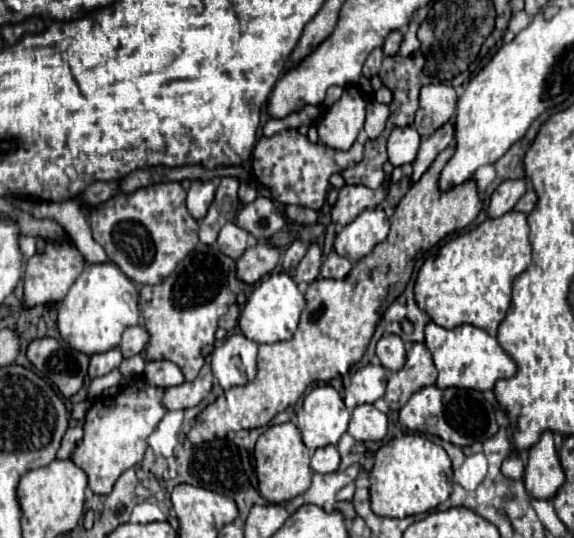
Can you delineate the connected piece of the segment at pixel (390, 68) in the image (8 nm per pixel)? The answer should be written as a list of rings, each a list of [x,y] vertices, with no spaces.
[[[409,31],[403,39],[399,53],[385,57],[379,71],[379,79],[393,91],[393,101],[389,103],[389,121],[393,121],[393,127],[407,127],[413,123],[421,89],[421,59],[419,55],[409,55],[417,53],[415,33]]]

